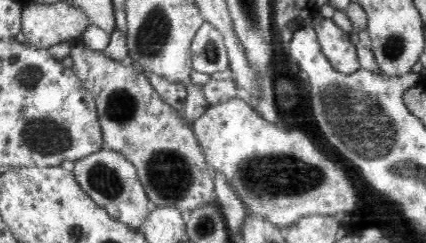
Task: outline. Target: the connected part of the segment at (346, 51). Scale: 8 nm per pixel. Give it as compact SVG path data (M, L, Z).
M318 16L316 20L308 19L303 25L315 29L323 54L337 72L349 76L361 69L355 44L349 39L350 33L343 31L332 19Z

